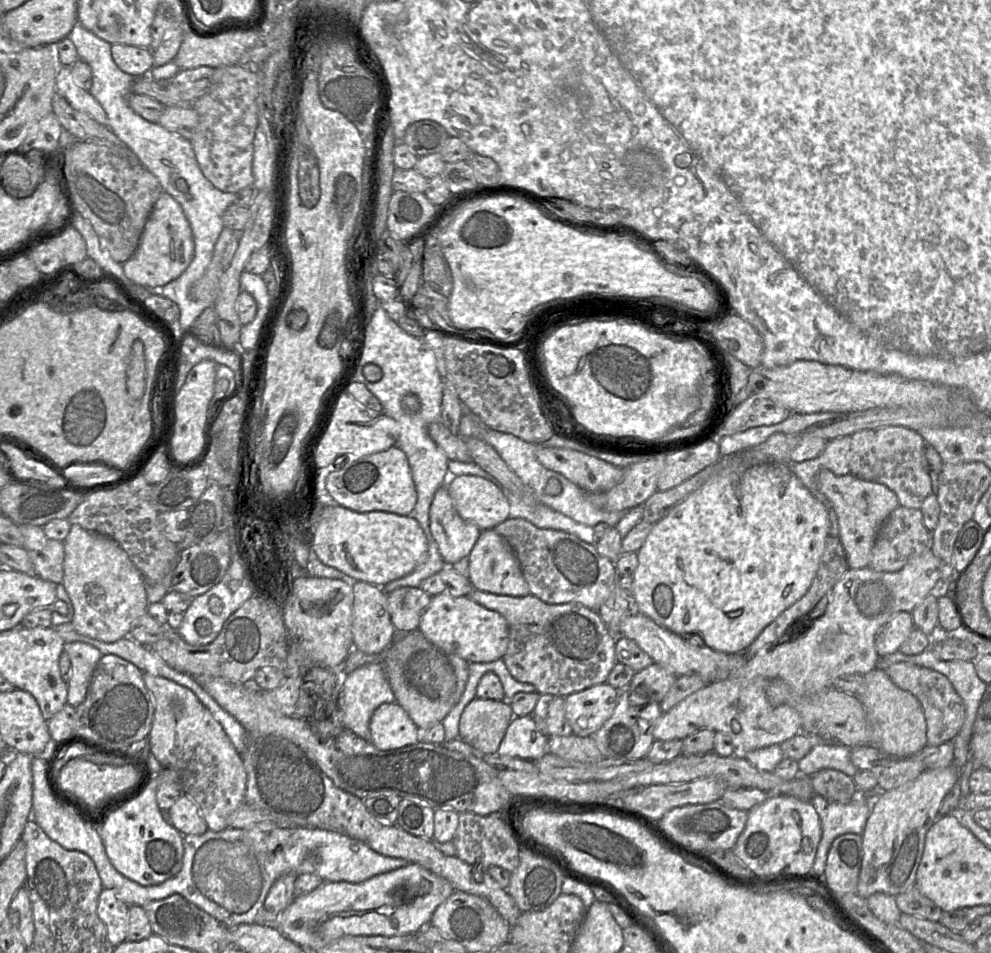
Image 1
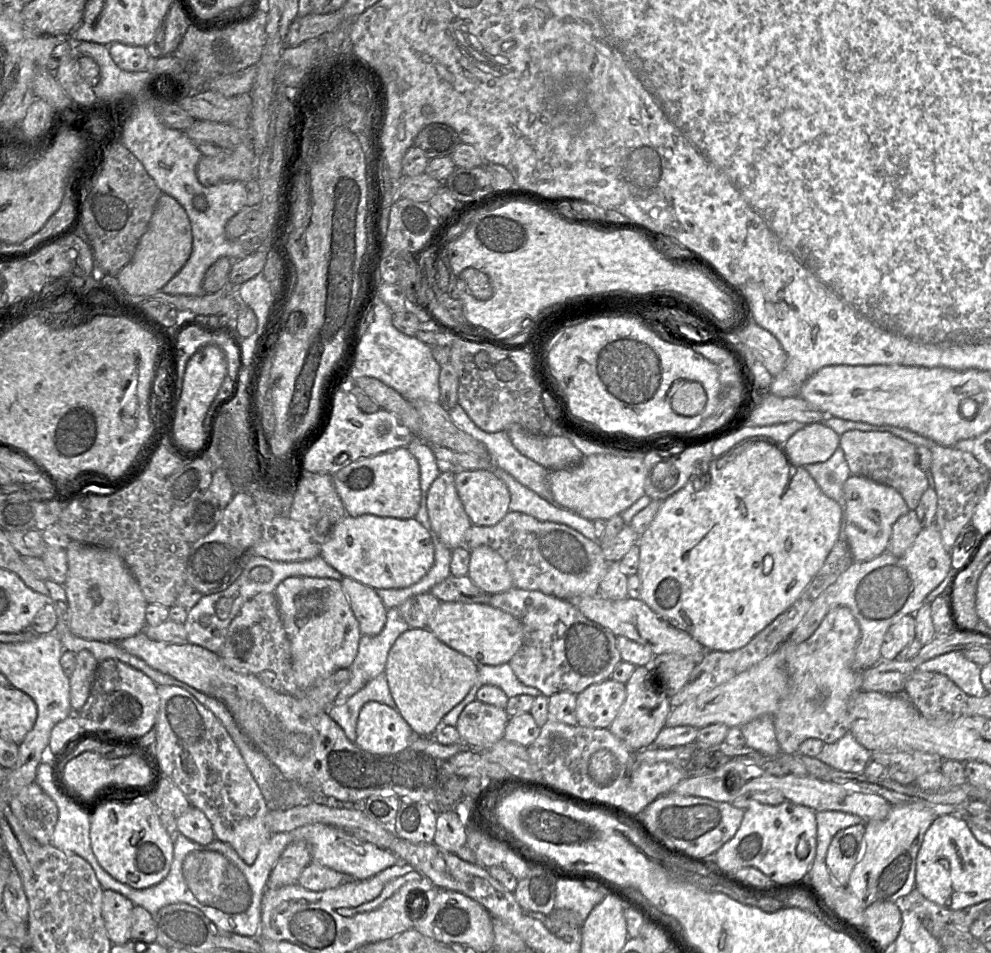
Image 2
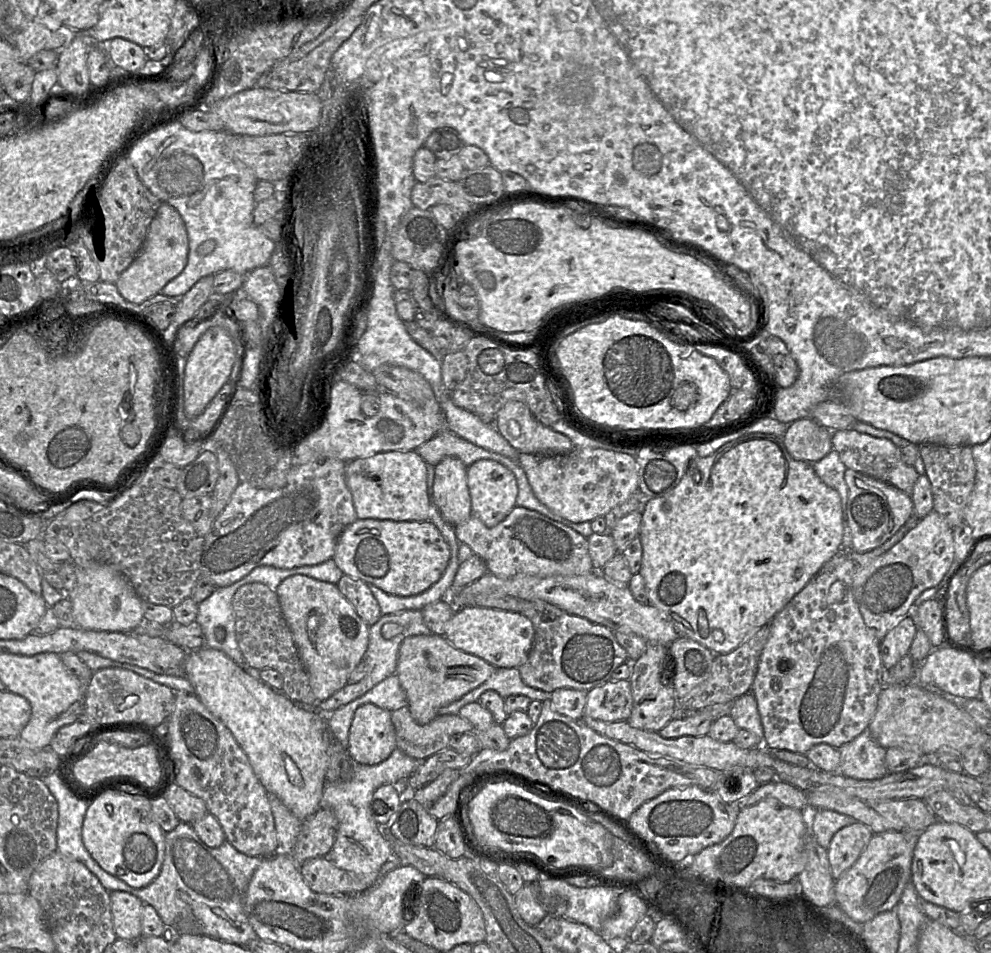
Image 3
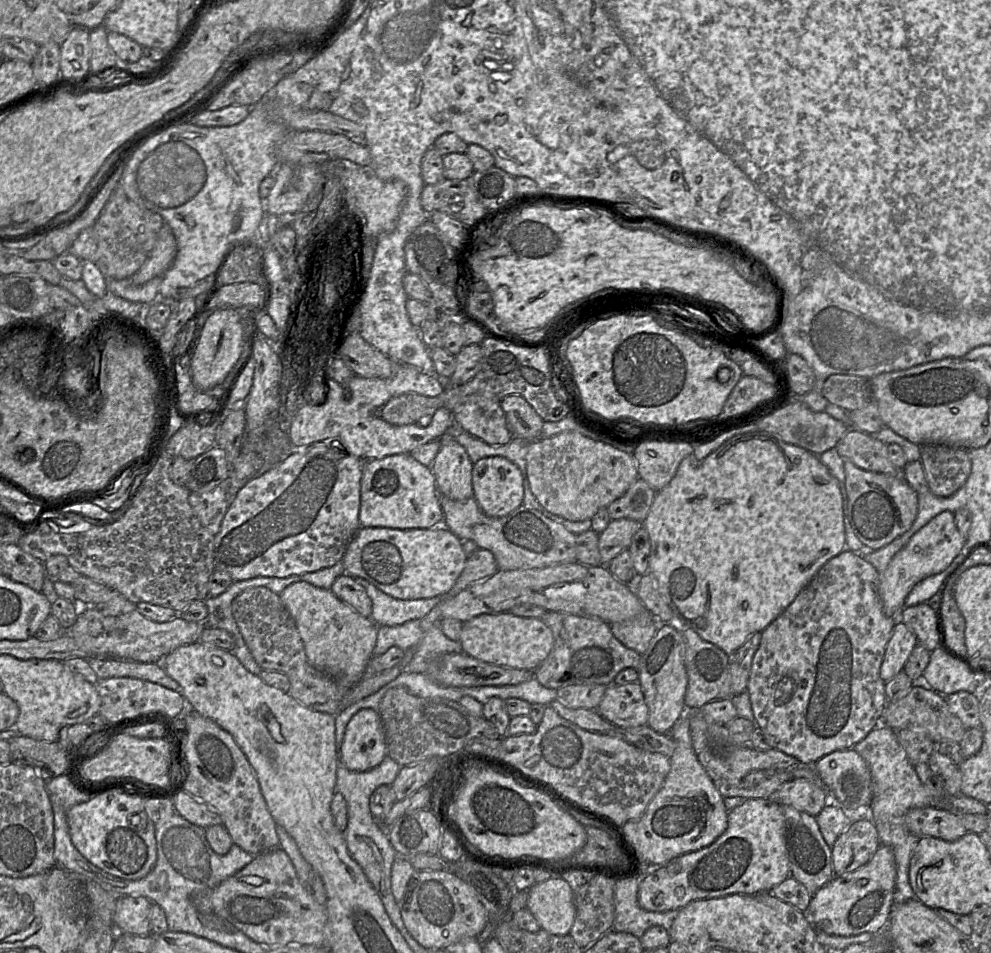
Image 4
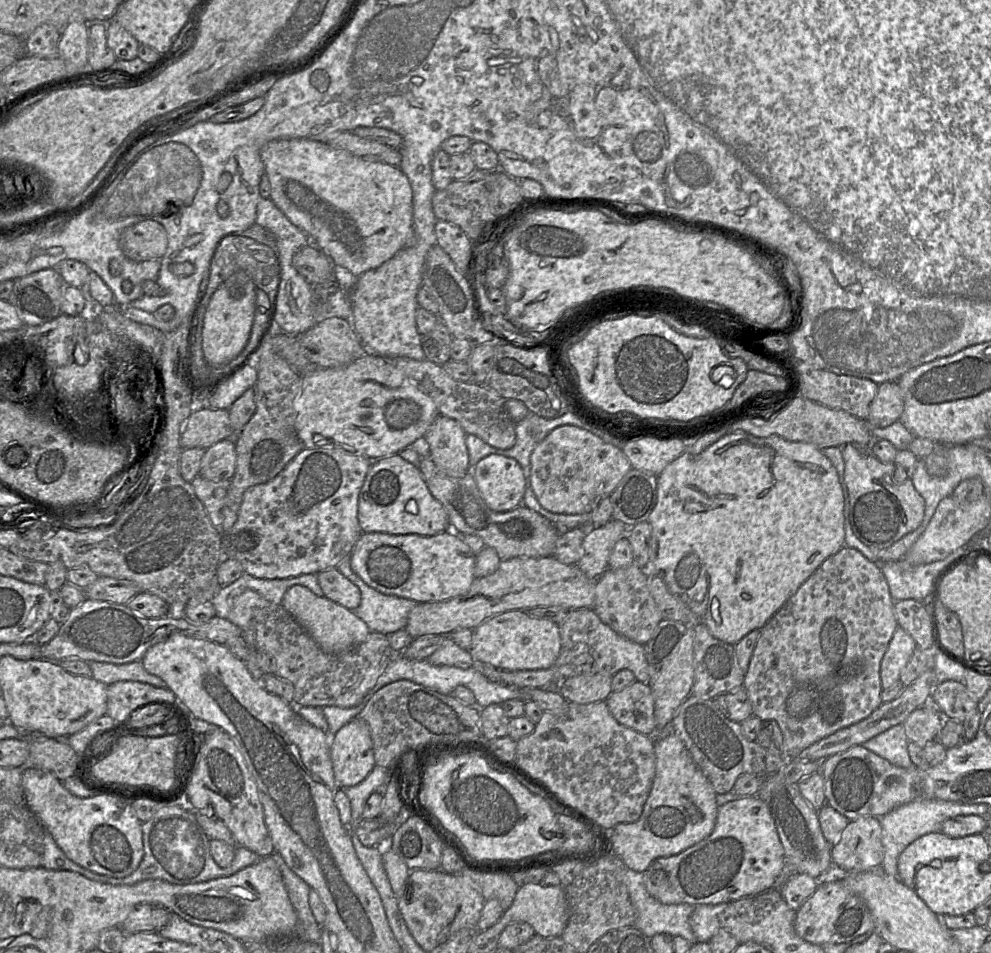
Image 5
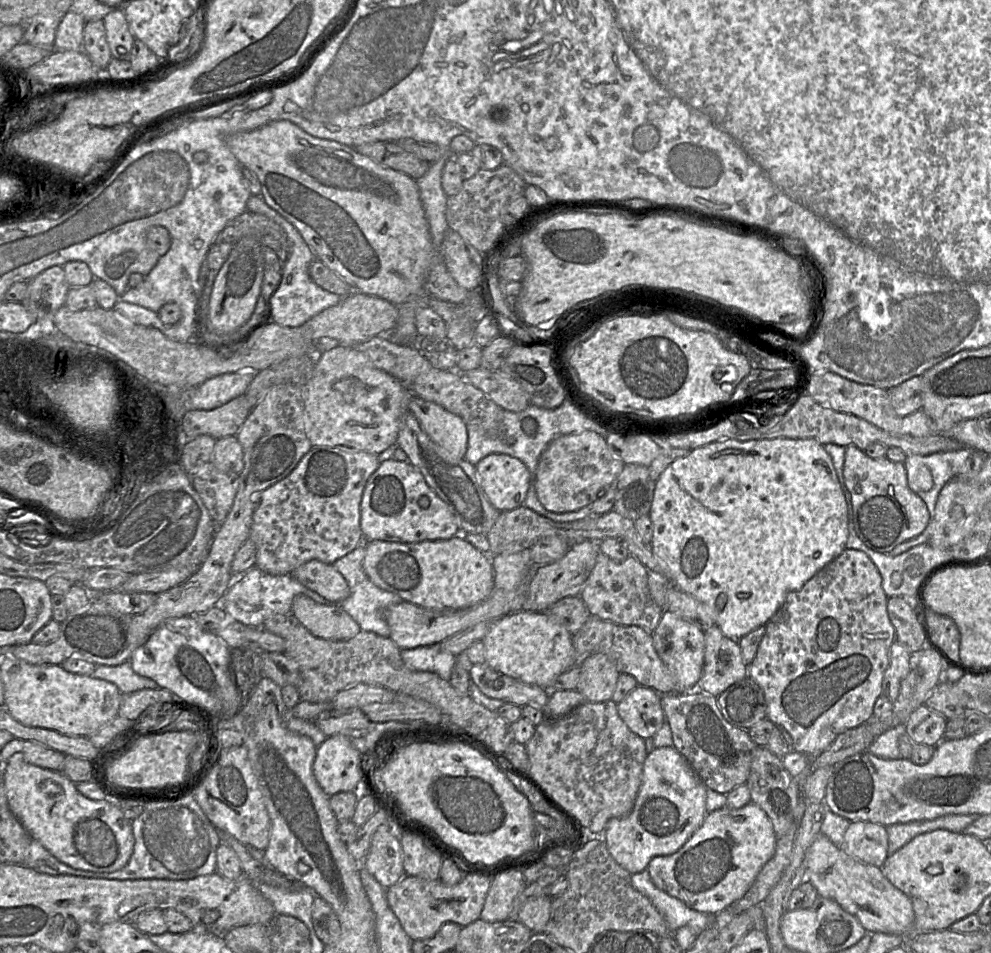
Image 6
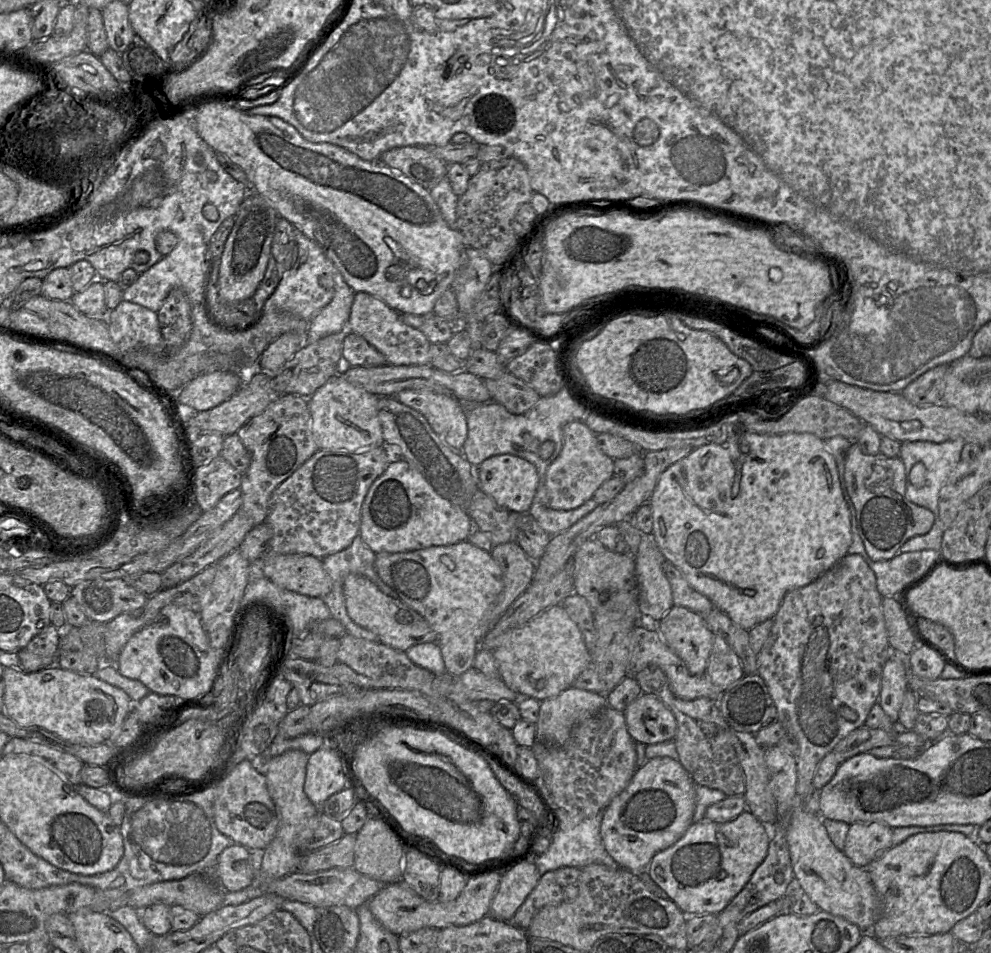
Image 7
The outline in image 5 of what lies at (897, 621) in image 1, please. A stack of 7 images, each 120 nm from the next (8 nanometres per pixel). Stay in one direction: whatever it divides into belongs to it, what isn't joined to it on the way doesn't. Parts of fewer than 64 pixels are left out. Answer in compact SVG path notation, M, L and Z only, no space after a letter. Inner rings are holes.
M897 627L882 658L880 680L882 689L888 689L900 680L903 668L917 649L914 639L901 627Z

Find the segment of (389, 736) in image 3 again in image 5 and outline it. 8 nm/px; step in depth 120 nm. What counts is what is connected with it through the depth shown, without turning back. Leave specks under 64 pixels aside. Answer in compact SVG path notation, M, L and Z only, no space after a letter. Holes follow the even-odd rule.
M355 717L331 737L330 757L339 788L362 782L375 764L368 724Z

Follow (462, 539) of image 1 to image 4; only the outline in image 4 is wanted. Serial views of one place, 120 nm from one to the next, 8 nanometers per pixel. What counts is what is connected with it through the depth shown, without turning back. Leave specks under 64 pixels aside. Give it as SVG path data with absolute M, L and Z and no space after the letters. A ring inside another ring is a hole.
M453 430L440 439L440 449L431 465L440 495L455 501L473 497L471 462L465 448L454 438Z

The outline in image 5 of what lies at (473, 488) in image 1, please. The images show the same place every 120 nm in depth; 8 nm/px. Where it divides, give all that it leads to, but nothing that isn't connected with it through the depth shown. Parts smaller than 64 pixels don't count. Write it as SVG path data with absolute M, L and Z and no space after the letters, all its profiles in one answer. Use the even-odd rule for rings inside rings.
M490 454L472 468L472 474L491 510L507 512L523 503L526 480L514 458Z

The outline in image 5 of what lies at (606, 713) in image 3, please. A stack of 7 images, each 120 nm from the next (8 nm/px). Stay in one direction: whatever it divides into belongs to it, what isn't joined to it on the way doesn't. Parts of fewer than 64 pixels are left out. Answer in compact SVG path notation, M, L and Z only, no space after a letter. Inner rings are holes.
M635 680L623 690L613 691L606 704L620 724L647 736L656 732L654 698L648 683Z

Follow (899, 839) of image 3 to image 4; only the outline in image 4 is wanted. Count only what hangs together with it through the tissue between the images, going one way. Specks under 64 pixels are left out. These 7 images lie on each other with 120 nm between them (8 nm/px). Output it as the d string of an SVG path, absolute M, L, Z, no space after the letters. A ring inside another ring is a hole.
M880 845L872 858L850 873L834 876L812 895L804 915L817 932L854 936L864 932L881 934L893 909L896 866L891 847Z

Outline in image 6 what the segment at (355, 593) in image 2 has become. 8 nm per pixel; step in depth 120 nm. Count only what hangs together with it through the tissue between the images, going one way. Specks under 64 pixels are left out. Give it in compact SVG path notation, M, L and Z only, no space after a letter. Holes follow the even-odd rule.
M313 559L294 569L290 575L330 604L340 604L350 595L347 581L331 564Z

